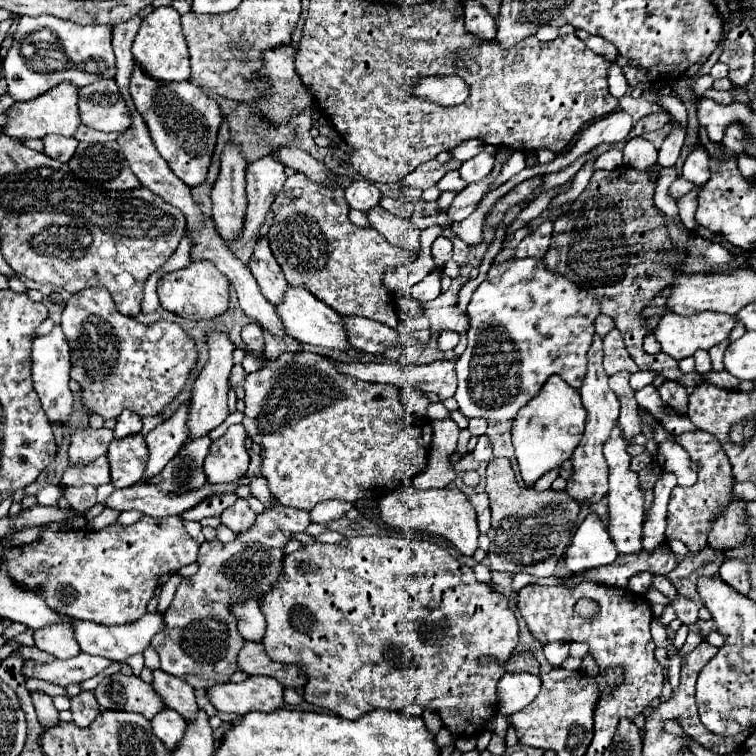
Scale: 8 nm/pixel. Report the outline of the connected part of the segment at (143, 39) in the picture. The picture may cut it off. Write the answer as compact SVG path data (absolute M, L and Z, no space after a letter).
M172 6L154 8L146 18L142 18L140 30L132 44L132 54L146 74L156 80L190 80L190 60L180 28L180 14Z

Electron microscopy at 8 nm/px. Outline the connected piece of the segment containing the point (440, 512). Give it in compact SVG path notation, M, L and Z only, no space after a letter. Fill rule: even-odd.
M412 486L396 488L390 494L386 494L378 502L378 506L380 518L390 528L440 534L442 538L450 540L464 556L472 556L478 548L480 532L476 526L476 512L468 502L468 496L462 494L458 488L430 488L430 490L416 490Z

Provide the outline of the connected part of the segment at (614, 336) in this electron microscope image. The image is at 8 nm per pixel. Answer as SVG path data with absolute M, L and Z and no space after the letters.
M616 328L616 330L610 330L604 336L604 372L608 376L612 376L612 374L616 374L620 370L626 370L626 372L634 374L634 372L638 372L638 366L630 358L622 334Z

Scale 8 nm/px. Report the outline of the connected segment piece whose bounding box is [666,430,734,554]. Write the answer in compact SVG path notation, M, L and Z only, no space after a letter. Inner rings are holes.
M702 430L686 432L676 438L680 446L686 448L690 458L698 462L698 482L690 488L674 488L670 496L668 506L668 526L666 526L666 538L678 538L682 540L692 554L702 550L706 546L706 538L710 532L710 526L716 518L716 512L722 512L724 506L728 506L732 496L732 484L734 476L730 470L730 462L720 446L720 442Z

